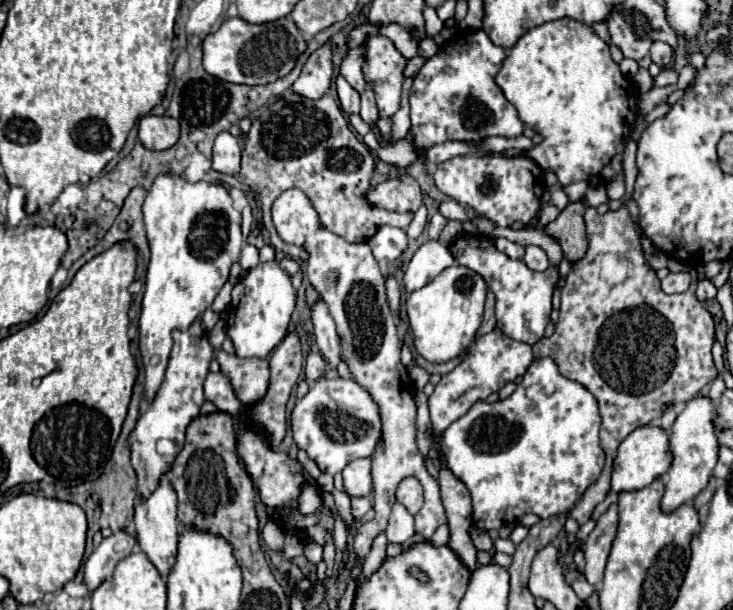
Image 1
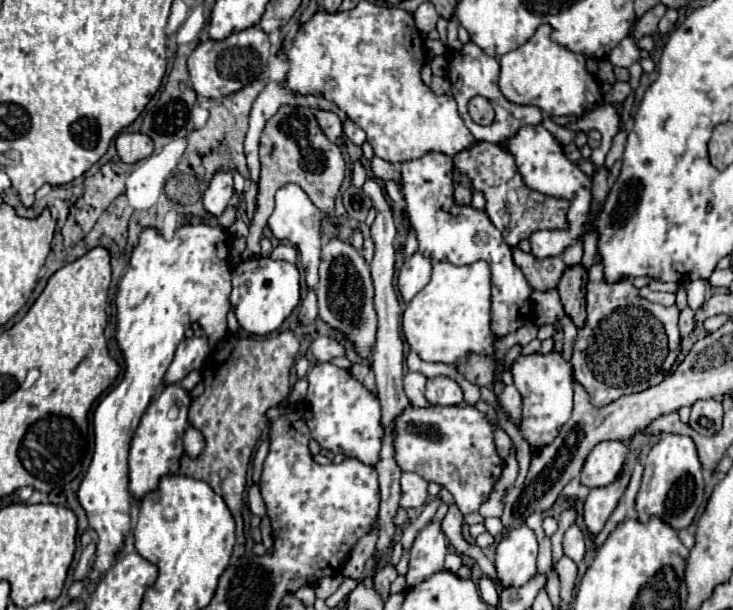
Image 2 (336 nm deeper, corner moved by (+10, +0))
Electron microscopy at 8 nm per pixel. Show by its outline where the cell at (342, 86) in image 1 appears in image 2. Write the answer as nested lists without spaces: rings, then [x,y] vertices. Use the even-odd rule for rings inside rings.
[[[316,110],[316,118],[318,118],[318,124],[320,124],[322,132],[324,132],[332,142],[336,142],[336,140],[342,136],[342,122],[340,122],[340,118],[338,118],[334,112]]]

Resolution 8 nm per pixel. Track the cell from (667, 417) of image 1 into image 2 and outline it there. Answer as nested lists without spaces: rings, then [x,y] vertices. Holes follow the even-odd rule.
[[[636,454],[636,464],[632,466],[632,474],[629,485],[626,489],[626,493],[622,496],[619,501],[617,509],[612,513],[612,517],[609,518],[608,522],[606,522],[602,531],[596,536],[594,541],[595,549],[598,549],[606,540],[606,538],[610,535],[610,533],[616,528],[616,526],[627,520],[629,518],[637,518],[637,511],[635,508],[635,499],[637,496],[637,492],[640,489],[640,484],[642,480],[643,471],[640,466],[640,454]]]

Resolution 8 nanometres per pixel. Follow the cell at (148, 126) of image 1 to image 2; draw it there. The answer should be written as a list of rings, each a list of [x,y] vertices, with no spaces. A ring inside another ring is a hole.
[[[124,132],[116,138],[116,150],[122,162],[132,164],[142,158],[148,158],[154,152],[154,142],[142,132]]]

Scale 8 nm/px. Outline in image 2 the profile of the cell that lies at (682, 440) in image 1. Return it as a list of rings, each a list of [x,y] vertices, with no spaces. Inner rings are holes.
[[[660,434],[660,440],[652,446],[644,458],[642,486],[636,496],[638,520],[646,522],[650,516],[660,516],[674,530],[690,526],[704,498],[704,476],[702,464],[690,436],[682,434]]]

